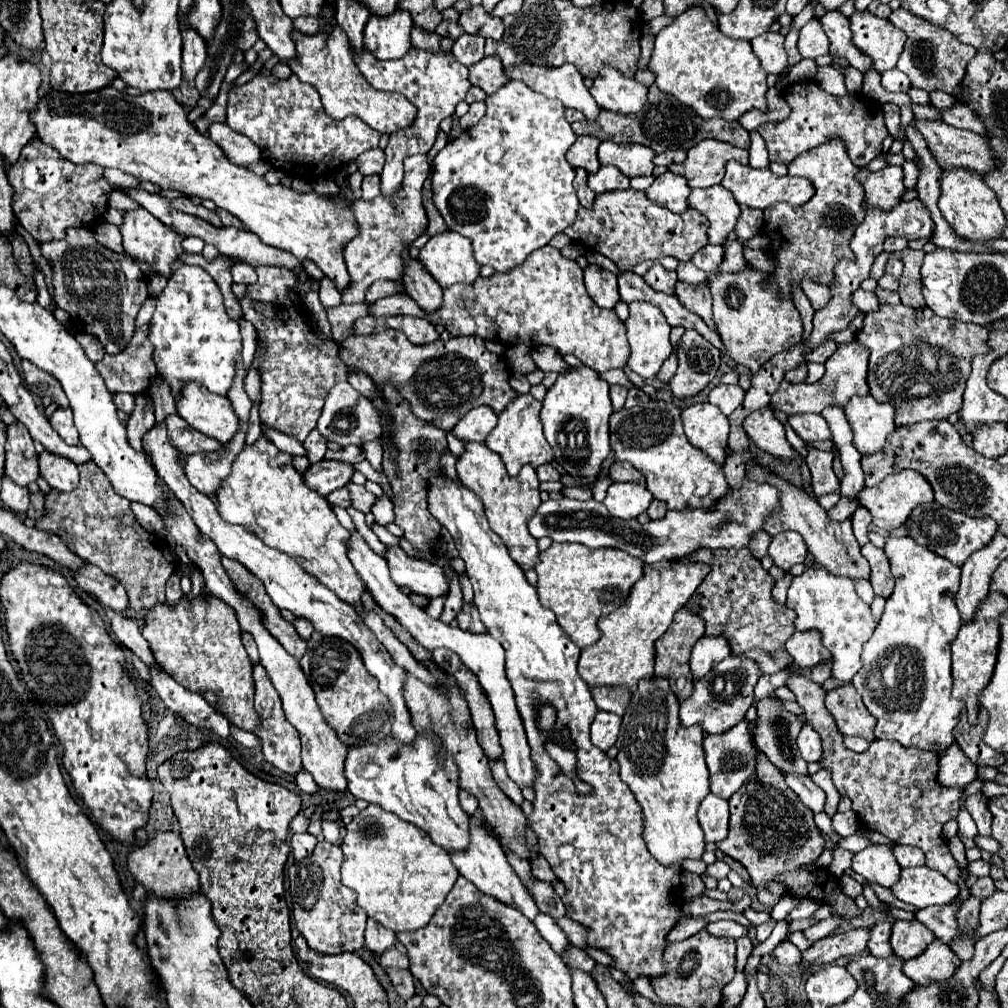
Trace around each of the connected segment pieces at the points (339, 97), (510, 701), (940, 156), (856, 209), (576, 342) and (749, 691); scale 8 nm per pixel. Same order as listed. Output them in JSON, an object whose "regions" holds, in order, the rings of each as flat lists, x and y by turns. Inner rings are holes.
{"regions":[[[334,27,330,35,322,35,322,33,300,35,298,31,292,31,292,39,296,43,298,57,288,65,298,75,300,81,310,83,312,87,318,89,324,111,332,119,344,119,348,115,356,115,380,133,394,133,402,127,402,123,404,125,414,123,416,107,406,97,398,93,378,91,364,79,364,75,358,71,354,63,348,37,340,27],[324,37,330,37,330,39,324,39]],[[354,533,350,537,350,561,354,563,358,575,362,577,362,581,370,589,374,601,388,615,392,615,424,649,434,651,434,649,446,647,446,649,458,653,462,663,478,677,478,683,488,693,490,705,492,705,494,715,496,715,496,729,500,733,500,741,502,741,502,749,504,749,504,765,506,765,506,771,508,771,510,779,518,787,534,787,534,779,536,779,538,771,536,771,534,761,530,757,530,745,528,745,528,739,526,739,526,733,524,733,524,727,522,727,522,719,520,719,516,703,514,703,514,691,512,691,510,681,506,679,506,673,504,673,504,651,502,651,502,645,488,633,484,633,484,635,468,633,468,631,462,631,460,627,450,627,450,625,442,623,440,619,428,617,424,609,416,607,406,597,406,593,400,591,400,587,390,579,390,573,388,573,384,557,376,555,358,533]],[[914,121,914,127,918,133,922,133,922,137,926,139,934,159,938,161,938,165,944,171,950,169,972,169,978,173,986,173,990,169,994,169,994,157,990,151,990,145,986,143,986,139,982,139,980,135,974,135,974,131,962,131,956,127,950,127,944,121]],[[840,141,824,143,788,165,788,175,808,179,816,193,802,207,776,203,764,211,764,233,772,239,768,259,774,263,774,271,766,273,764,287,778,285,778,299,790,299,792,287,800,287,802,279,832,287,836,263,840,259,854,259,850,235,854,235,854,227,864,219,864,187,856,179,858,171,860,167,854,167]],[[550,245,532,251,526,257,526,263,520,263,514,267,514,271,496,271,488,279,478,277,472,285,452,285,444,289,444,303,434,315,424,315,424,311,408,295,378,299,376,303,368,305,368,315,424,317,434,325,442,323,452,337,480,335,482,339,510,345,550,345,560,355,576,355,584,365,594,367,600,373,614,367,624,367,630,353,624,323,614,311,606,311,590,299,582,281,580,265,566,259]],[[726,657,714,667,714,671,694,683,694,693,690,699,680,703,680,721,684,727,700,725,708,735,726,733,744,721,746,711,754,703,754,685,760,679,758,665,746,657]]]}

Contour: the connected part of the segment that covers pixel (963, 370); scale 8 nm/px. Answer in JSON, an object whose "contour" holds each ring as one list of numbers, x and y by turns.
{"contour":[[880,305,880,311,866,313,864,327,858,331,856,341,870,351,868,361,868,387,870,395,880,403,890,403,896,409,894,423,918,423,918,421,942,421,960,411,962,393,970,375,974,355,990,353,986,343,988,329,974,323,962,323,956,319,944,319,934,315,928,307,912,309,906,305]]}

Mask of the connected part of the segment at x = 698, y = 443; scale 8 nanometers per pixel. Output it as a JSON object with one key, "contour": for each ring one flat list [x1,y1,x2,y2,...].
{"contour":[[706,401,682,409,682,425,690,445,706,453,714,465,724,469,724,461,728,457,728,417]]}

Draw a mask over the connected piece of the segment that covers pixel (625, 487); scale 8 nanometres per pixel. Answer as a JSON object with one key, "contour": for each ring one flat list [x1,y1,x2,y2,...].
{"contour":[[612,483,608,487,604,505,610,515,618,519,636,519,648,509,652,493,638,483]]}

